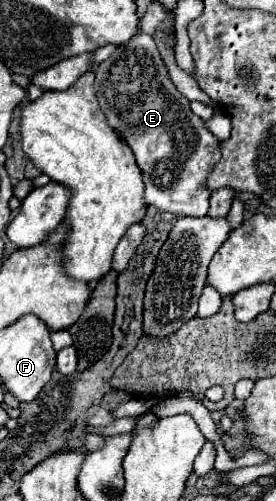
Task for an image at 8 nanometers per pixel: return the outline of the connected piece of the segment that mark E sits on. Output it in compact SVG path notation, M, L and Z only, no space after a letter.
M140 31L132 41L116 47L110 59L98 67L94 91L108 125L120 133L136 157L144 179L146 203L160 211L204 217L212 193L204 189L204 177L220 159L220 143L204 127L204 121L190 111L188 99L170 81L152 37Z

